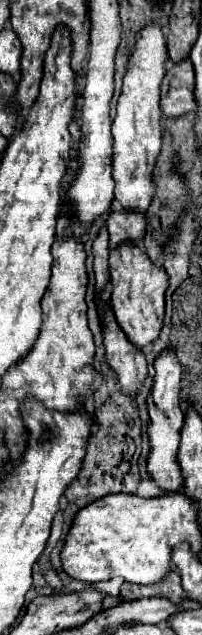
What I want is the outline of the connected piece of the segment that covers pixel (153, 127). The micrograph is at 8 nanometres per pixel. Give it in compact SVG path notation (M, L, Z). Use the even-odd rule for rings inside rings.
M147 25L137 39L135 51L127 63L127 77L123 79L123 91L117 101L117 115L113 119L113 179L115 179L115 203L121 209L145 213L155 195L153 169L161 151L161 107L159 87L165 75L167 47L159 25Z

